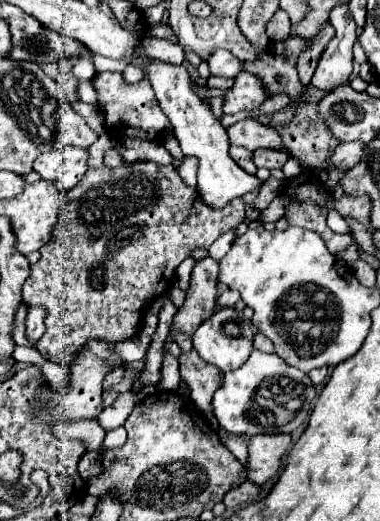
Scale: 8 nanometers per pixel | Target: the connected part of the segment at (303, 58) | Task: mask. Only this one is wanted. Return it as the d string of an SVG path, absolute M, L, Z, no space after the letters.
M328 23L328 25L322 29L320 37L314 39L314 41L306 47L306 51L300 53L298 63L296 63L296 69L298 69L300 81L302 81L304 87L310 85L310 79L312 79L312 73L314 73L316 63L318 63L318 59L320 59L320 53L324 51L324 47L326 47L328 41L332 39L332 35L334 35L334 27Z

